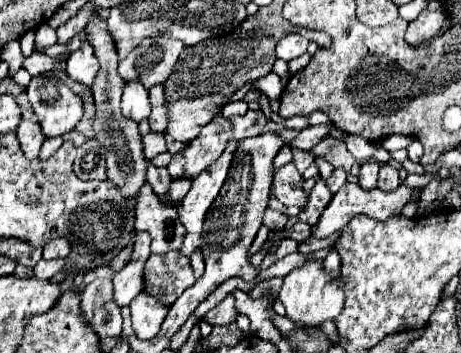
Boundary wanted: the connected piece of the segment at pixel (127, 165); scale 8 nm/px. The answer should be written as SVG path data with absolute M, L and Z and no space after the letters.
M95 16L89 20L87 24L87 32L89 32L89 44L95 48L95 56L101 64L101 70L91 86L93 90L93 100L95 100L95 132L97 132L97 140L103 142L103 146L107 146L107 176L111 182L115 182L119 186L119 190L123 190L123 196L129 200L129 206L135 206L135 190L139 190L139 186L143 186L145 182L145 170L147 170L147 158L143 156L143 144L141 144L141 134L137 128L137 122L131 122L127 118L123 118L121 110L119 110L119 102L121 102L121 92L125 82L119 78L117 72L117 50L115 50L115 42L109 34L107 28L107 20Z

